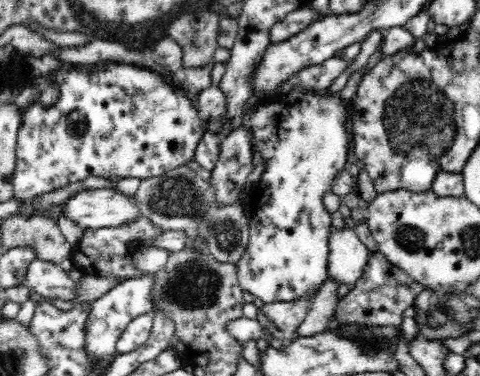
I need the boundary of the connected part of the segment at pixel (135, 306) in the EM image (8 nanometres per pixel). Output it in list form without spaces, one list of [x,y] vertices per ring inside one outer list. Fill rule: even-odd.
[[[155,272],[141,273],[135,278],[119,282],[107,293],[92,302],[91,313],[87,319],[87,352],[91,358],[105,358],[116,351],[116,343],[127,325],[135,317],[153,314],[153,287],[155,287]]]

